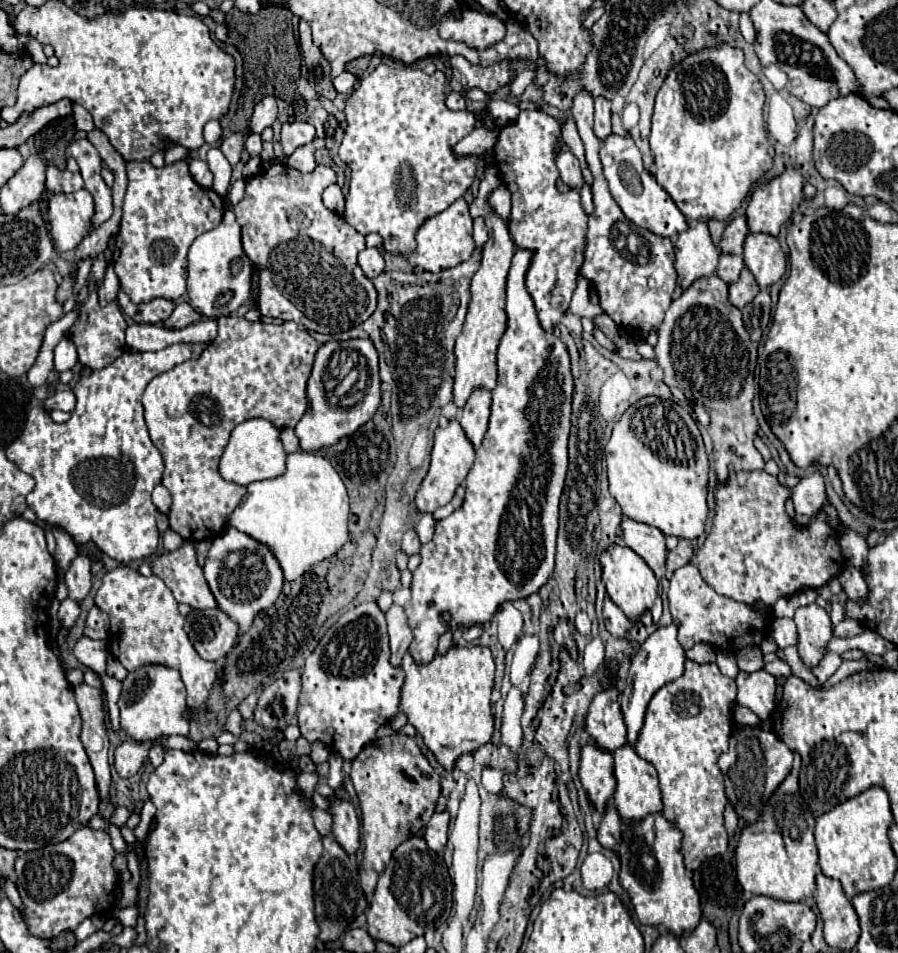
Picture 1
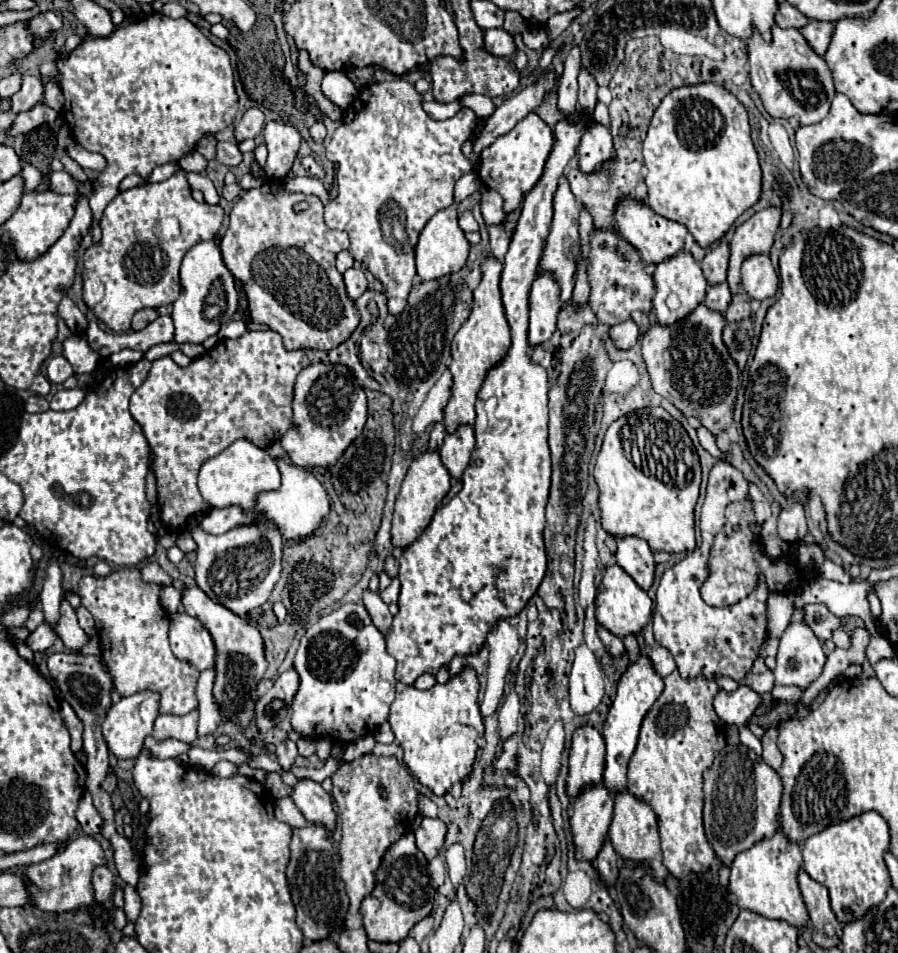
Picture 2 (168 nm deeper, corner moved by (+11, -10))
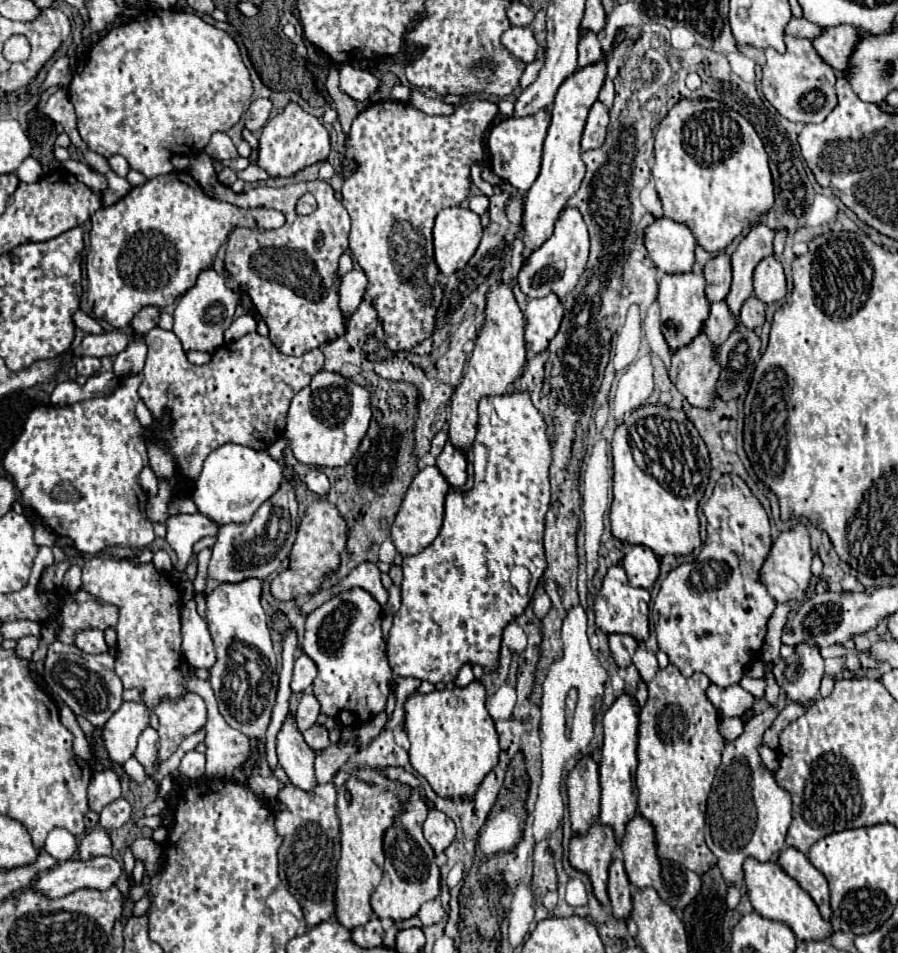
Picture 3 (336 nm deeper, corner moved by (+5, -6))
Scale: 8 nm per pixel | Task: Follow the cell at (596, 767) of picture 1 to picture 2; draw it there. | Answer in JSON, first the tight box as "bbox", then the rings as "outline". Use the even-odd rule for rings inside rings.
{"bbox":[570,786,614,862],"outline":[[[602,786],[582,790],[574,800],[574,816],[570,818],[570,832],[574,840],[576,860],[594,862],[602,844],[606,842],[612,822],[614,796]]]}

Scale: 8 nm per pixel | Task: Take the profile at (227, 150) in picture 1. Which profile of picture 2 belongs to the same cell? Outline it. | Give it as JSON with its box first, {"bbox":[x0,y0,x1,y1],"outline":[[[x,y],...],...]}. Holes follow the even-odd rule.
{"bbox":[234,108,264,142],"outline":[[[248,108],[242,116],[242,120],[234,128],[236,140],[242,142],[246,138],[256,138],[260,134],[262,126],[264,126],[264,114],[258,108]]]}

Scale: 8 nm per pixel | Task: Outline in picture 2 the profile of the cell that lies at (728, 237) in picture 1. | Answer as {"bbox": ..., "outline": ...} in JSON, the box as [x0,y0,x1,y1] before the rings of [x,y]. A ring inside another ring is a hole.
{"bbox":[700,242,728,286],"outline":[[[720,242],[716,248],[708,250],[704,260],[700,262],[700,268],[706,276],[708,286],[726,282],[726,270],[728,270],[728,244]]]}

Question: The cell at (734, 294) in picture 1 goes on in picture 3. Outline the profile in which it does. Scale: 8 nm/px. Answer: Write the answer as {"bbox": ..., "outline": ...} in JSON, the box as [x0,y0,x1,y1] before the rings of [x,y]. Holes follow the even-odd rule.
{"bbox":[740,296,766,330],"outline":[[[750,296],[740,310],[740,324],[744,324],[750,330],[762,326],[764,324],[764,310],[766,310],[766,304],[760,302],[756,296]]]}

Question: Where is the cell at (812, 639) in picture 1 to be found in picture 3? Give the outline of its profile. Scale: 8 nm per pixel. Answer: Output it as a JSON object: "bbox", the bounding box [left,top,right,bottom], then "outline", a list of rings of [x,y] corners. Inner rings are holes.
{"bbox":[774,642,824,702],"outline":[[[810,642],[796,644],[792,656],[774,664],[774,676],[780,690],[784,690],[792,702],[812,702],[824,676],[824,658],[820,648]]]}

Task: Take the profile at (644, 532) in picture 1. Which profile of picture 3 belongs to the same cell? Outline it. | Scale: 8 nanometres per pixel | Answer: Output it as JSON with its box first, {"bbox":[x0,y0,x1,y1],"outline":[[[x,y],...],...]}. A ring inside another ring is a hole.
{"bbox":[622,544,660,590],"outline":[[[642,544],[626,548],[622,566],[628,574],[630,584],[638,586],[638,588],[646,588],[646,590],[650,590],[654,586],[654,582],[660,574],[660,562],[658,562],[656,554]]]}

